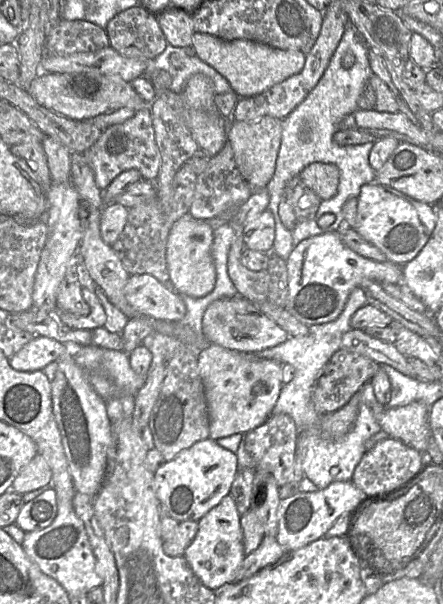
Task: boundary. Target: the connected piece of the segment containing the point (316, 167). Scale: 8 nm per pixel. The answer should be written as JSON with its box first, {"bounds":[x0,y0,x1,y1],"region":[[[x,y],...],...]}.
{"bounds":[299,162,340,200],"region":[[[314,162],[299,174],[300,181],[321,200],[332,198],[338,190],[340,171],[335,164]]]}

